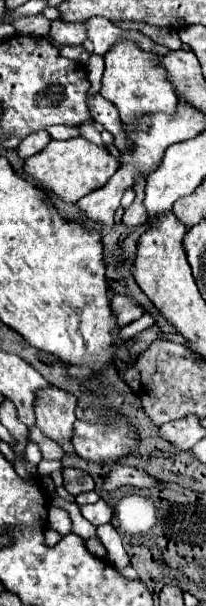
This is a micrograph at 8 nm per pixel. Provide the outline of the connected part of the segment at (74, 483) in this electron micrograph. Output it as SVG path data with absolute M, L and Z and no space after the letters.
M63 468L63 486L73 496L77 496L81 492L89 492L95 488L93 478L79 468Z

